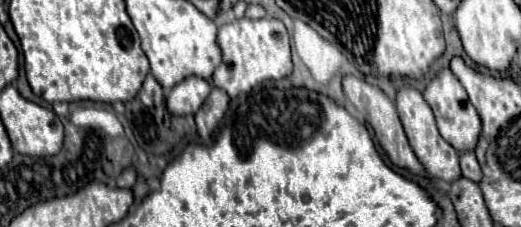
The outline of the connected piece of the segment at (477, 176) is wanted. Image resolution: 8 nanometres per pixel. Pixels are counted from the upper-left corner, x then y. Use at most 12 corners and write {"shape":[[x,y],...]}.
{"shape":[[461,152],[463,176],[479,182],[483,174],[473,152]]}

